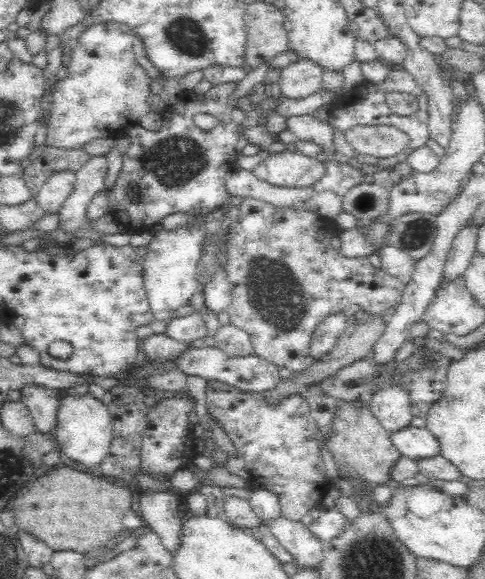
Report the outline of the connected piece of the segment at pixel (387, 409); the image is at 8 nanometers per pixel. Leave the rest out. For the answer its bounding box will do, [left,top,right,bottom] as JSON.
[370,385,412,435]

